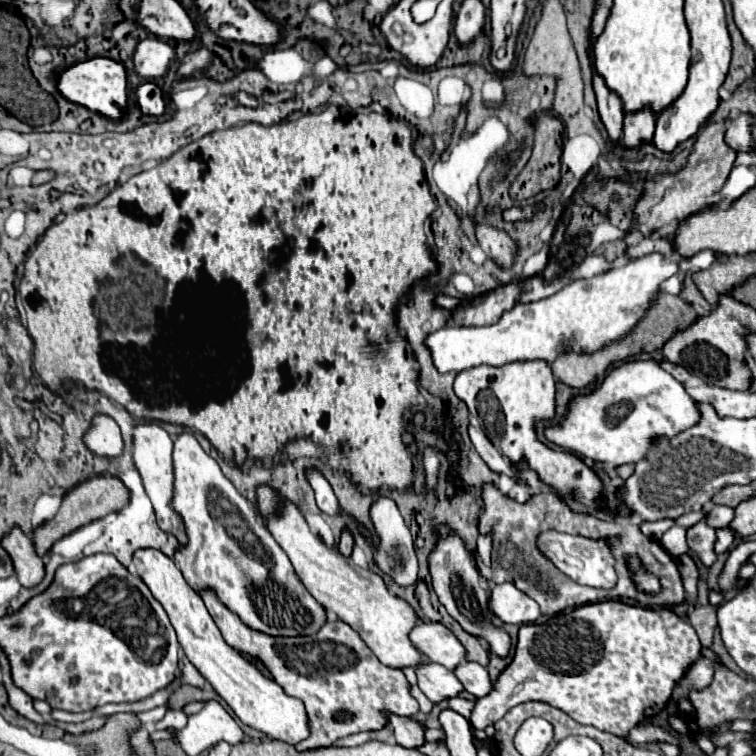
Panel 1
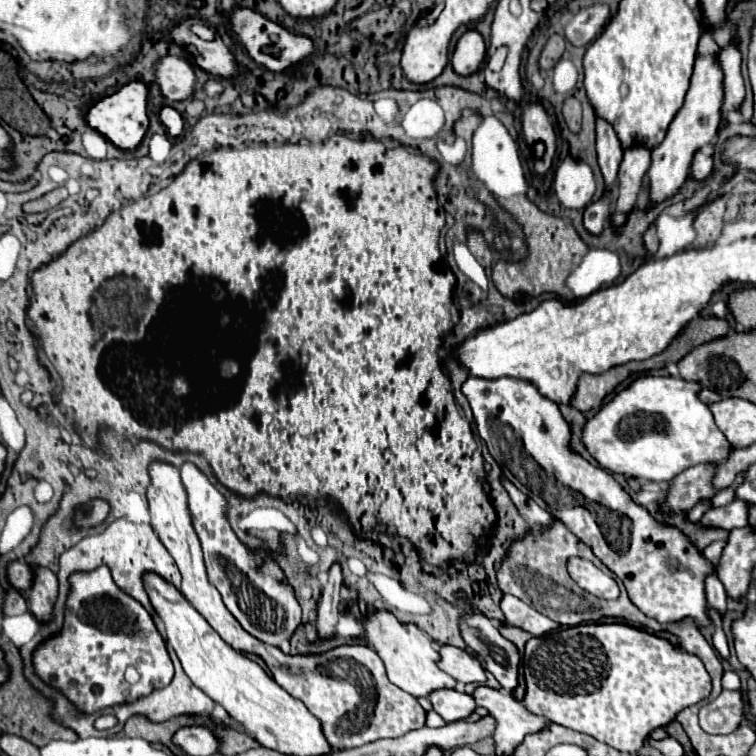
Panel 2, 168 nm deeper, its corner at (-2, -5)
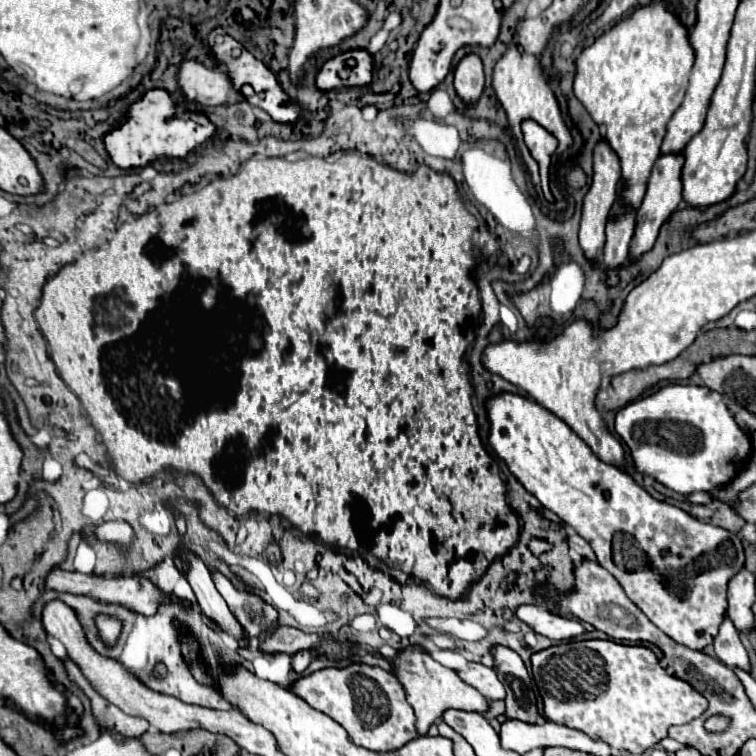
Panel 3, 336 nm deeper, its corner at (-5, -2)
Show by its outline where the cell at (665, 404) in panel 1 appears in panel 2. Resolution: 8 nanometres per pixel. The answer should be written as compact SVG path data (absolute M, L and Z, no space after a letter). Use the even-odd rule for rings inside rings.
M642 375L584 423L582 443L604 469L648 481L668 481L700 461L718 463L728 457L730 443L716 427L708 405L698 399L700 389L698 383L670 375Z

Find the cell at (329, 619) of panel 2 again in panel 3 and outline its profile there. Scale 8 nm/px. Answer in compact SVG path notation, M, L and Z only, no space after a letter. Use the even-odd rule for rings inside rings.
M303 650L303 652L297 652L295 656L293 656L293 662L291 662L291 668L293 668L293 672L297 672L297 674L301 674L307 666L309 666L309 662L315 658L315 652L307 652L307 650Z

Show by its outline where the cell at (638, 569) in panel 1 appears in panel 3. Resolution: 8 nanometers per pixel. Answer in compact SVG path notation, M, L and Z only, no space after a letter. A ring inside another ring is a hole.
M505 392L491 398L487 410L491 422L489 444L495 454L507 462L527 492L591 544L599 564L615 576L629 600L675 642L691 650L703 650L713 644L727 614L727 584L745 566L741 538L693 518L677 506L655 500L629 474L601 462L561 418L535 400Z

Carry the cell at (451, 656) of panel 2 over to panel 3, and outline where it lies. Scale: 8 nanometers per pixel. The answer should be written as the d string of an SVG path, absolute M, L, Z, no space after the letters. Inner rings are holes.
M471 662L471 670L459 672L459 678L477 688L487 700L505 700L505 686L493 668Z

